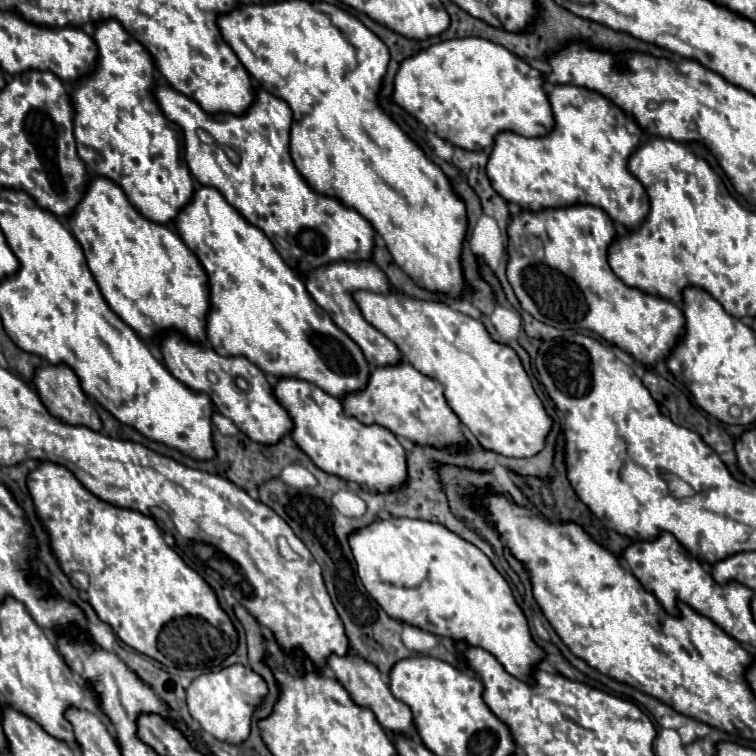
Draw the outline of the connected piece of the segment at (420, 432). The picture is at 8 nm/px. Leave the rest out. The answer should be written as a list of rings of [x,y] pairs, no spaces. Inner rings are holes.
[[[404,359],[394,365],[374,367],[370,371],[368,383],[360,391],[350,391],[342,397],[344,411],[360,419],[362,423],[378,423],[390,429],[394,435],[402,435],[412,443],[434,445],[434,447],[454,447],[466,441],[460,419],[448,407],[444,397],[444,385],[438,379],[422,375]]]

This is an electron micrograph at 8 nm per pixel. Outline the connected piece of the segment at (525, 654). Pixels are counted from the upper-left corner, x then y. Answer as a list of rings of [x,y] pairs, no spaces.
[[[406,517],[376,519],[352,531],[348,543],[366,591],[392,619],[482,647],[496,655],[510,675],[532,681],[532,667],[544,659],[544,651],[532,641],[508,583],[478,547],[440,523]]]

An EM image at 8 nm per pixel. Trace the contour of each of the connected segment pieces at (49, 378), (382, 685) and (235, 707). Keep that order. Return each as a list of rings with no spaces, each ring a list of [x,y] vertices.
[[[60,363],[60,365],[42,365],[42,367],[38,367],[36,373],[34,373],[34,385],[36,385],[36,391],[42,399],[42,403],[46,405],[46,409],[54,417],[58,417],[58,419],[62,419],[64,423],[70,423],[70,425],[84,425],[84,427],[94,429],[94,431],[102,429],[102,421],[100,421],[98,413],[94,411],[90,399],[82,391],[78,375],[68,365]]]
[[[348,651],[344,657],[332,653],[328,657],[328,665],[334,671],[336,679],[346,687],[346,691],[352,695],[352,699],[362,705],[372,709],[372,713],[376,715],[378,723],[388,731],[388,733],[408,733],[414,731],[414,723],[412,723],[412,713],[410,707],[406,703],[402,703],[400,699],[396,699],[388,687],[388,683],[382,679],[382,673],[376,669],[376,665],[368,663],[366,659],[360,659],[360,655],[356,651]]]
[[[230,665],[220,671],[202,673],[186,689],[186,703],[190,715],[200,723],[204,731],[226,743],[242,743],[250,733],[252,711],[260,705],[268,687],[260,675],[244,665]]]

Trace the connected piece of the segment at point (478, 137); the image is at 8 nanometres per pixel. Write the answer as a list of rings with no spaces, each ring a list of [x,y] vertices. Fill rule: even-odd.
[[[464,37],[436,43],[404,59],[394,77],[392,101],[440,139],[450,141],[466,151],[484,151],[492,147],[494,135],[500,131],[514,131],[524,137],[542,137],[552,131],[552,109],[542,87],[544,79],[540,71],[512,55],[508,49],[480,37]]]

